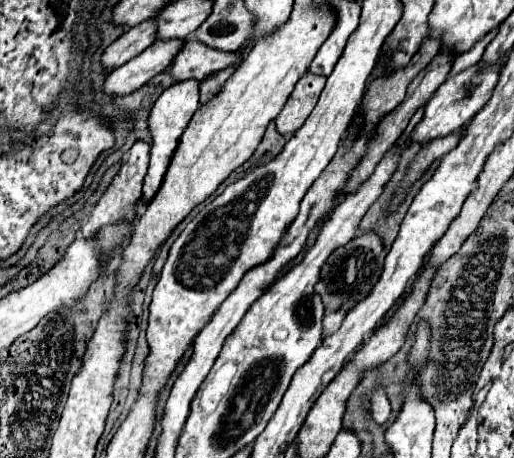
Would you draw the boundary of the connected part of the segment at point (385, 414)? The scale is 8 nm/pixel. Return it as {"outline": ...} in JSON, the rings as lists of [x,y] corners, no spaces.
{"outline":[[[375,391],[371,395],[371,409],[373,409],[373,417],[375,417],[377,423],[385,423],[389,419],[391,407],[389,407],[387,395],[383,391]]]}

